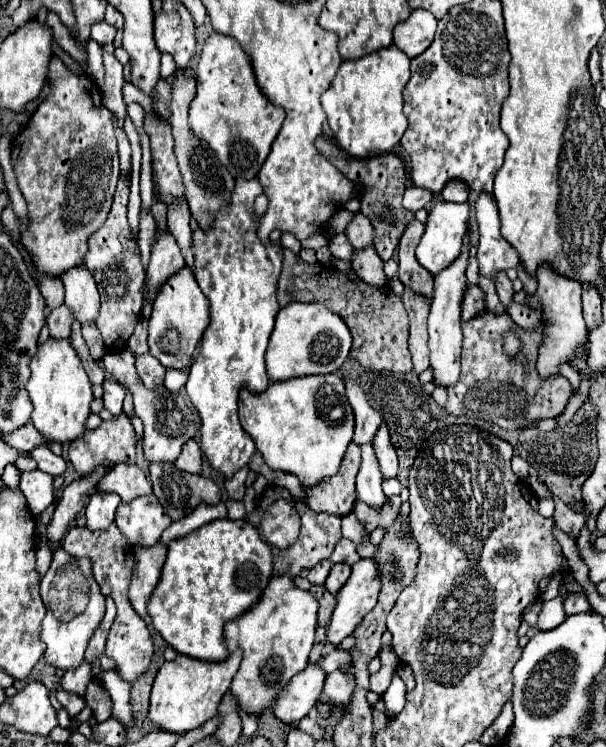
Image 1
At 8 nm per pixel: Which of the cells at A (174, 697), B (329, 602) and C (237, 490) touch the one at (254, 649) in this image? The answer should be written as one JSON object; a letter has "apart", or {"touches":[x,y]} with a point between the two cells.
{"A":{"touches":[239,664]},"B":{"touches":[318,606]},"C":"apart"}

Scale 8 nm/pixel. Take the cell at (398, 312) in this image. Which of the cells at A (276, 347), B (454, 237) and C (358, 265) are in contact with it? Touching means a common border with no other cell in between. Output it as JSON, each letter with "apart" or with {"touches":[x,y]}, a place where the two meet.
{"A":{"touches":[331,311]},"B":"apart","C":{"touches":[363,279]}}

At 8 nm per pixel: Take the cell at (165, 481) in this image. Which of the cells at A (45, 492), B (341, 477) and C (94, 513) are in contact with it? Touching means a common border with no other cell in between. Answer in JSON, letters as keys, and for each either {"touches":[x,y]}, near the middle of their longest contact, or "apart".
{"A":"apart","B":"apart","C":"apart"}

